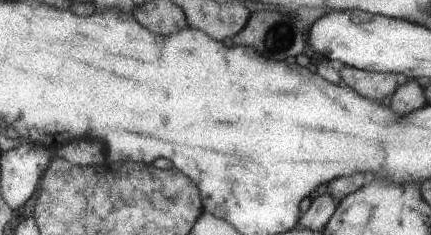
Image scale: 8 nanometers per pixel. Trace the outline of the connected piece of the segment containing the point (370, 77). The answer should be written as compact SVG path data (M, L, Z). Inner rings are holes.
M341 65L341 74L346 85L366 98L378 102L382 102L384 98L391 98L399 89L398 73L364 71L354 66Z

